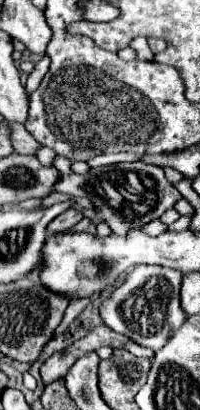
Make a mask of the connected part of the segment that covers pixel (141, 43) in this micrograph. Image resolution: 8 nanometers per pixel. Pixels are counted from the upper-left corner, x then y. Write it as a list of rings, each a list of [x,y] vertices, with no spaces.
[[[145,36],[135,38],[129,46],[135,50],[137,60],[143,60],[143,62],[151,62],[151,60],[153,60],[153,52],[149,50],[149,46],[147,46],[147,38],[145,38]]]

